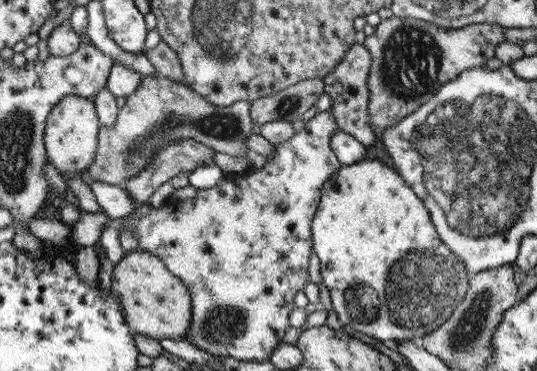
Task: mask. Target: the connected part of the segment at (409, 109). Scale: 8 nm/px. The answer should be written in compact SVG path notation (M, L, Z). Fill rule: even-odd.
M392 16L389 19L383 19L375 27L375 32L372 35L366 37L364 46L369 50L369 53L372 55L372 63L370 65L369 75L368 75L368 86L370 91L370 102L368 103L368 116L369 116L369 125L371 129L376 133L375 139L383 139L383 130L389 128L391 124L397 124L405 116L414 113L421 105L425 105L427 101L431 100L435 92L439 88L447 83L448 81L453 81L459 73L465 71L466 69L481 68L491 59L495 57L495 48L505 40L505 28L500 25L492 24L471 24L463 26L459 29L453 28L443 28L437 26L435 23L429 23L423 20L416 20L410 18L404 18L401 16Z

